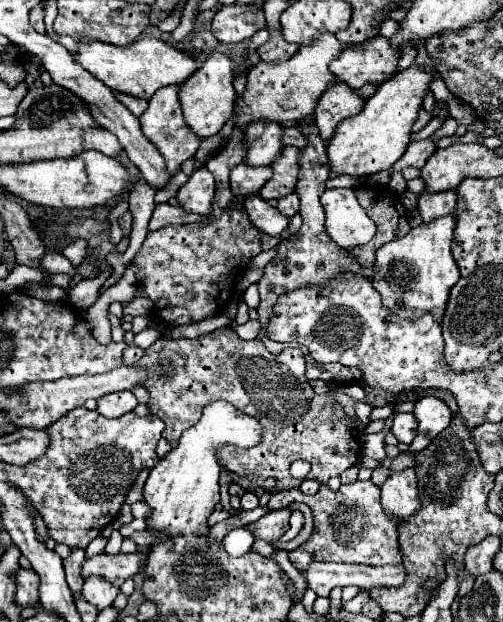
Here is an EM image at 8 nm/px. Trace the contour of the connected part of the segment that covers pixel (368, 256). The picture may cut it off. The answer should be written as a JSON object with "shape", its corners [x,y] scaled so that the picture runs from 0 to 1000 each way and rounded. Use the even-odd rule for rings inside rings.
{"shape":[[[732,299],[732,302],[708,302],[712,325],[728,334],[728,341],[740,347],[740,354],[751,363],[748,379],[724,392],[708,395],[696,405],[708,412],[708,418],[724,428],[744,428],[748,424],[748,405],[799,379],[815,373],[811,360],[811,341],[795,318],[763,299]]]}

